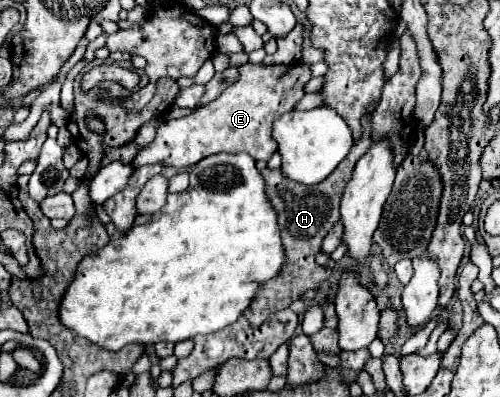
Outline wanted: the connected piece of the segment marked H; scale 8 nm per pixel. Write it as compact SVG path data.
M374 107L369 108L370 115L362 122L363 134L354 143L347 160L343 160L343 164L339 164L339 168L335 168L335 172L331 172L331 176L327 176L327 180L323 180L323 184L315 184L315 186L307 188L305 184L295 184L293 180L283 180L281 168L277 168L277 170L265 168L263 170L263 176L267 182L267 196L279 216L279 228L281 228L283 248L287 254L287 264L277 278L265 282L259 288L255 302L243 314L243 316L247 316L251 326L263 324L263 320L267 320L267 316L271 316L271 312L279 312L279 310L289 308L289 304L295 302L301 292L311 290L311 288L319 288L325 280L331 278L331 270L319 268L315 264L315 256L319 254L321 242L327 236L327 232L335 226L335 222L339 222L339 204L341 204L343 188L351 178L355 162L365 154L365 150L371 144L371 126L369 124L371 124L370 117L374 109Z

